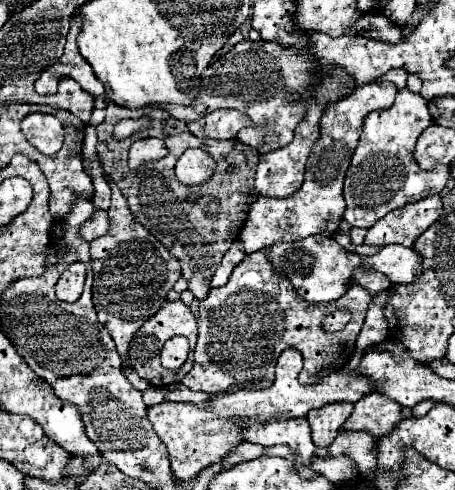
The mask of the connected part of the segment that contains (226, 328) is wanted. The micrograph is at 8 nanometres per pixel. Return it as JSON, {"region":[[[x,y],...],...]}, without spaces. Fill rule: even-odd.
{"region":[[[268,247],[246,255],[232,271],[230,281],[220,289],[210,289],[210,295],[198,307],[198,343],[194,349],[194,367],[182,379],[192,391],[232,393],[240,389],[264,389],[274,381],[274,365],[282,351],[296,349],[304,355],[300,383],[310,385],[316,379],[340,371],[356,349],[356,337],[362,329],[370,295],[358,283],[332,303],[308,303],[296,295],[288,277],[278,273],[268,257]],[[348,309],[352,321],[338,333],[326,333],[322,321],[328,313]]]}

